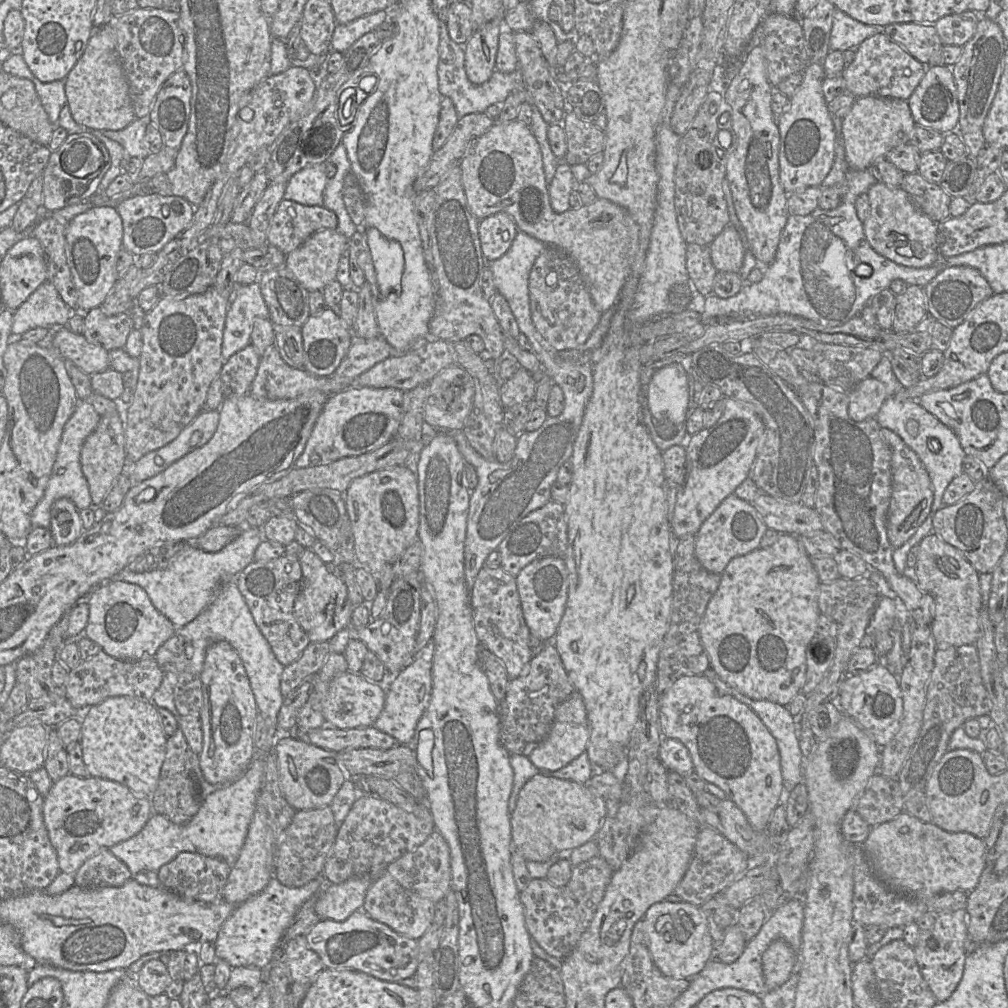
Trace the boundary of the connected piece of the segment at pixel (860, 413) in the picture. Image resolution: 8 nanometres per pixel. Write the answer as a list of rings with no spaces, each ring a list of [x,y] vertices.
[[[867,377],[848,392],[848,415],[857,422],[875,418],[887,398],[885,385]]]

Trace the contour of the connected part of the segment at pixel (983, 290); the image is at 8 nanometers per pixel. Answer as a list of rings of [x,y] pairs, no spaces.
[[[946,266],[925,287],[927,315],[953,329],[993,291],[983,275],[969,266]]]

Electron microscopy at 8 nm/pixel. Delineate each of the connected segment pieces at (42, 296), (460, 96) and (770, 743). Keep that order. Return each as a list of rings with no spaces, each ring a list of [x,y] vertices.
[[[48,281],[41,284],[13,313],[13,338],[37,328],[57,329],[67,325],[74,313],[61,298],[54,285]]]
[[[440,22],[439,62],[438,62],[438,85],[442,96],[449,97],[456,109],[458,118],[471,113],[486,112],[493,104],[502,104],[515,90],[523,87],[522,73],[519,68],[513,72],[505,73],[495,70],[490,79],[481,84],[472,84],[465,70],[464,45],[454,42],[448,32],[447,22]]]
[[[685,675],[677,679],[659,700],[662,737],[682,742],[692,758],[694,770],[708,783],[720,787],[745,814],[757,831],[766,831],[784,787],[777,742],[760,717],[730,695],[722,694],[704,675]]]

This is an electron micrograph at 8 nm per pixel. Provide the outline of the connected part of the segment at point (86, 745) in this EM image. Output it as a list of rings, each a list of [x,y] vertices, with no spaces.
[[[130,696],[109,697],[89,707],[81,725],[80,743],[89,775],[121,783],[146,797],[151,797],[157,787],[167,740],[152,701]]]

